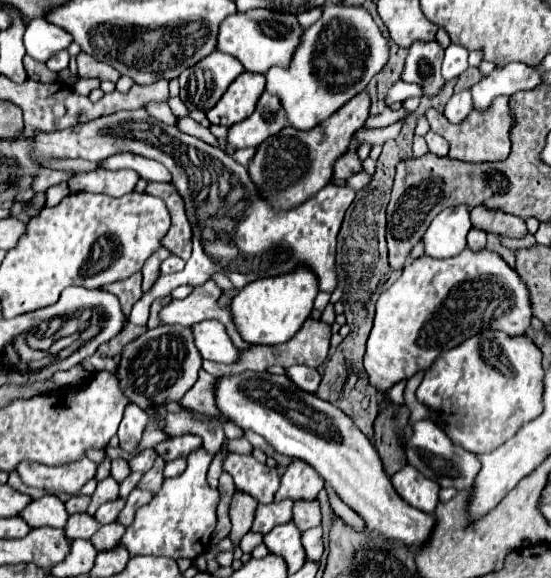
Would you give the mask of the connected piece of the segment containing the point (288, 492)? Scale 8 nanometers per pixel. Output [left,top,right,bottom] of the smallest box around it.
[274,458,324,502]

